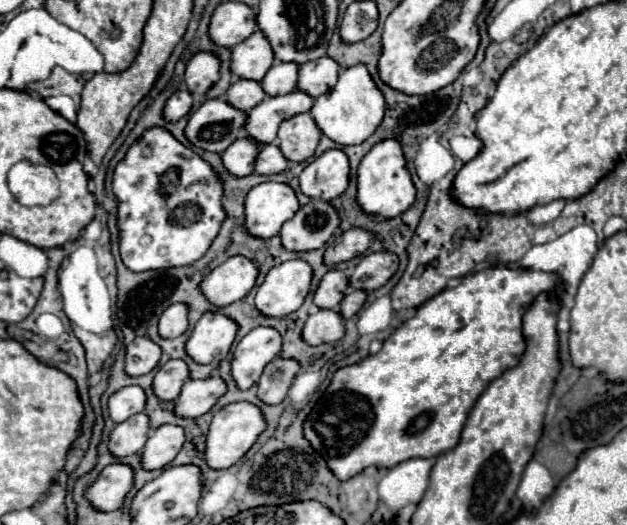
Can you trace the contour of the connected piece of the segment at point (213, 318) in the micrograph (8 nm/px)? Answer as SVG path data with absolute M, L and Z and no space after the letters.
M206 312L186 340L186 354L196 364L218 364L226 358L236 330L234 322L226 320L220 312Z

